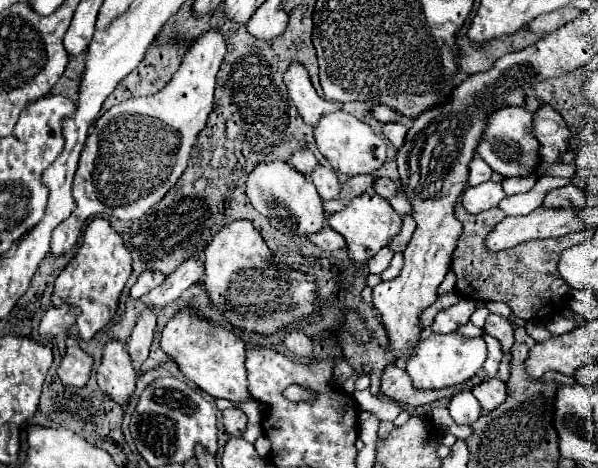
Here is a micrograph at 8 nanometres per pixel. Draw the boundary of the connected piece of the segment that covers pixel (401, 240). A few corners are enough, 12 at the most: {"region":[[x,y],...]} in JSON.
{"region":[[402,216],[400,234],[388,244],[392,252],[404,250],[414,226],[410,216]]}

